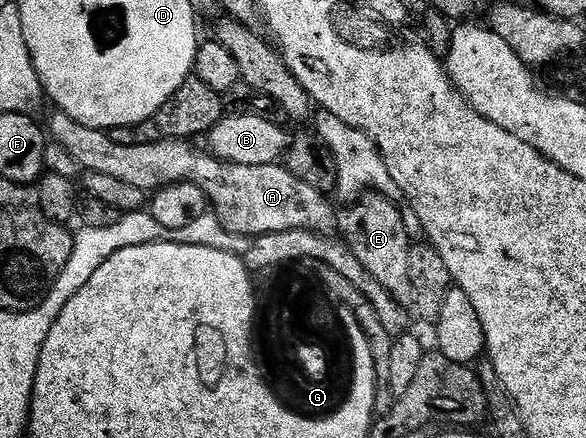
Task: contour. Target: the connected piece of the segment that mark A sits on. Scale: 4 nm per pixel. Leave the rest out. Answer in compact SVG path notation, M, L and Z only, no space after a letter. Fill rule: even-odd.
M54 112L48 125L48 134L53 141L60 143L72 156L72 160L83 171L100 176L113 176L115 180L124 180L124 184L132 184L132 188L140 188L144 192L157 192L164 186L171 186L177 182L191 182L206 193L206 201L212 207L213 213L218 215L228 232L239 234L251 240L275 234L276 232L292 232L293 230L310 230L313 234L329 235L330 229L335 229L334 210L325 202L323 191L304 184L294 173L286 169L285 165L248 166L246 164L232 164L221 162L205 149L197 150L197 145L186 140L172 142L157 142L156 144L140 144L139 146L121 146L105 130L93 130L76 120L72 116L61 112Z

